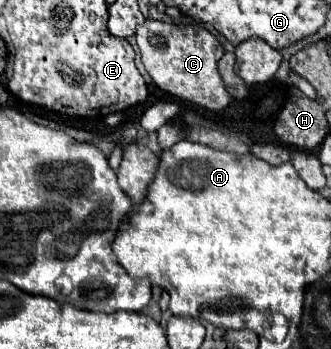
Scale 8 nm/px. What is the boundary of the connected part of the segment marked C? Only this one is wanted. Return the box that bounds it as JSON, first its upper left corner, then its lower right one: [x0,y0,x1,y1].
[137,20,231,110]

